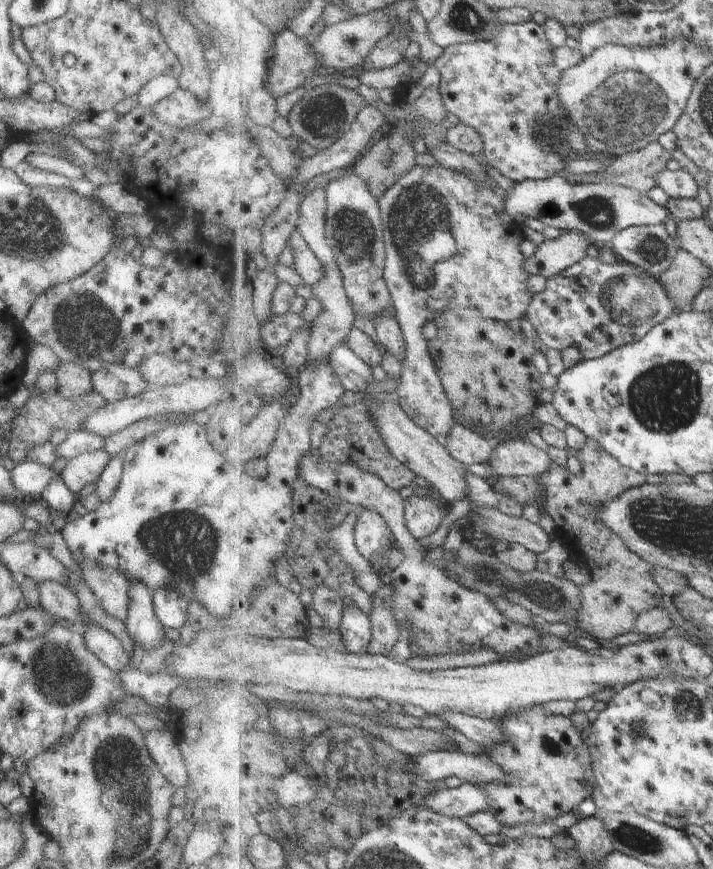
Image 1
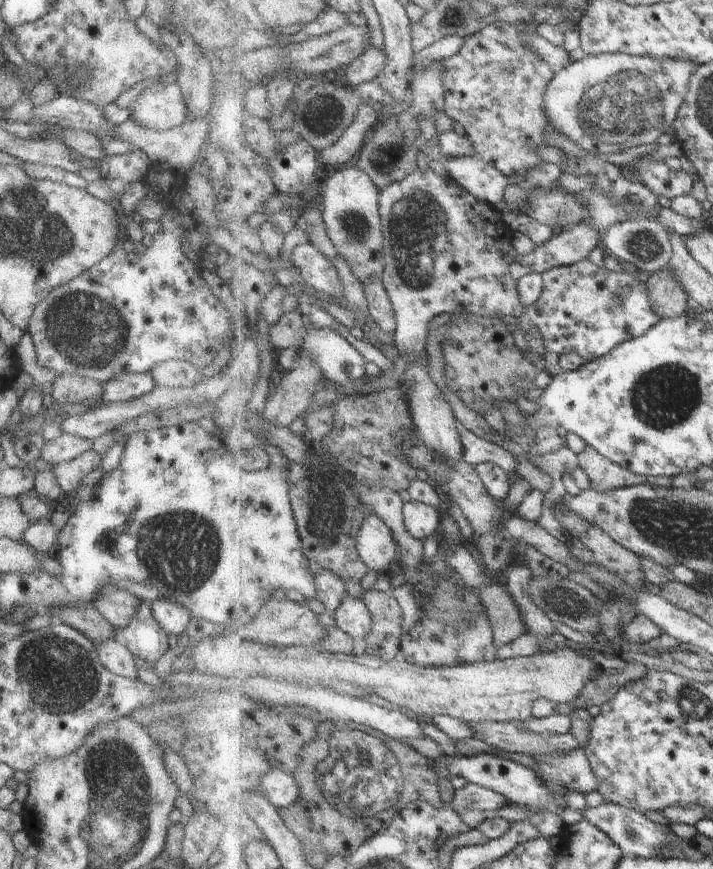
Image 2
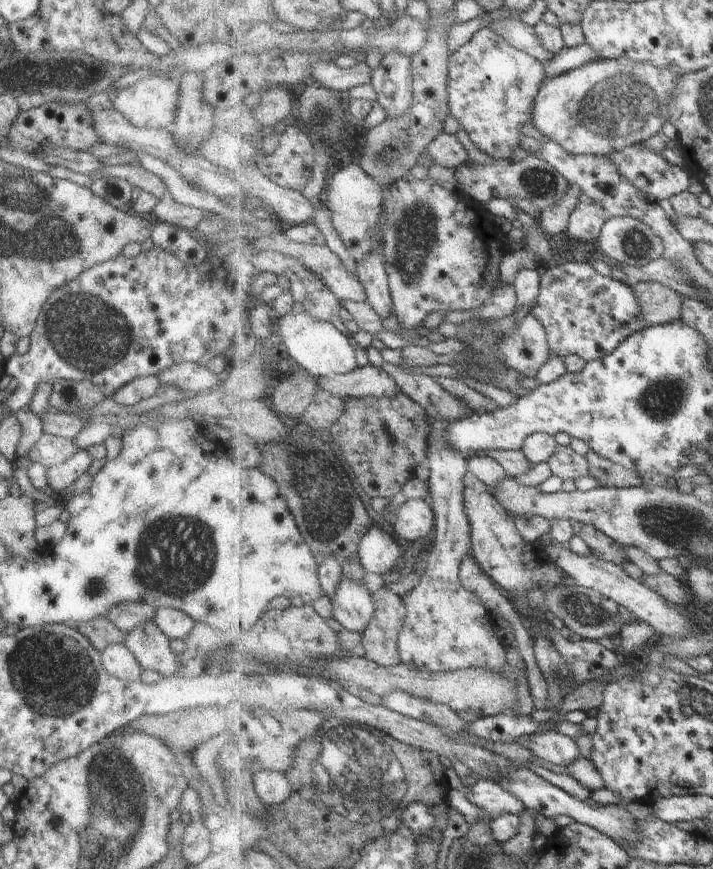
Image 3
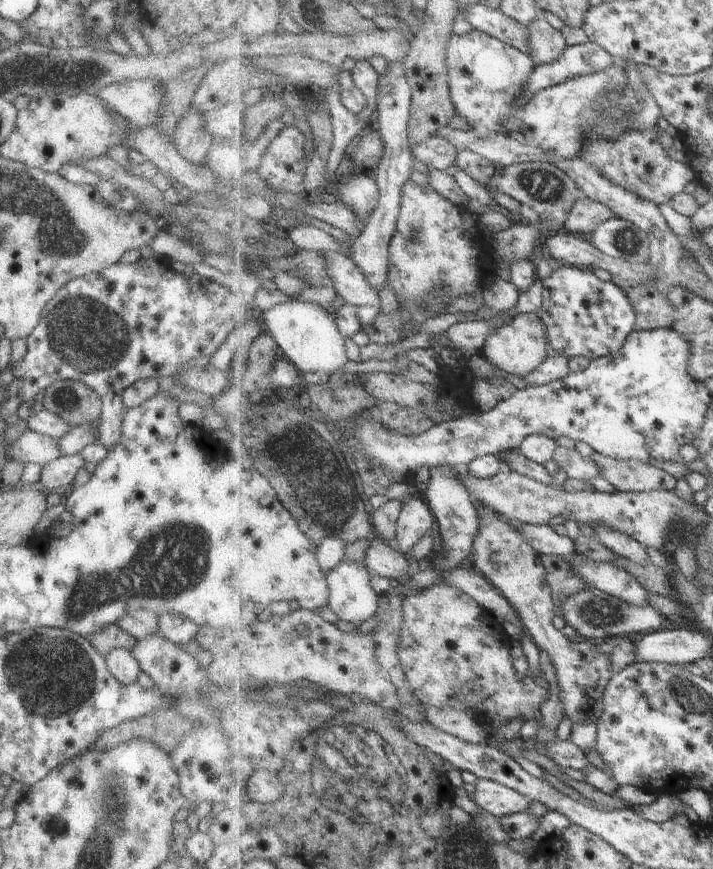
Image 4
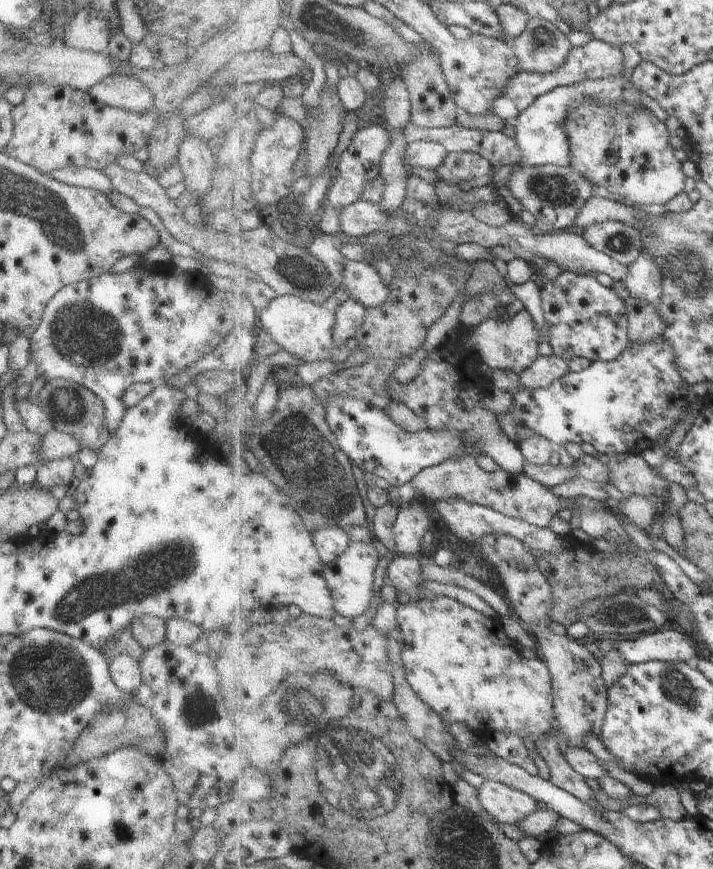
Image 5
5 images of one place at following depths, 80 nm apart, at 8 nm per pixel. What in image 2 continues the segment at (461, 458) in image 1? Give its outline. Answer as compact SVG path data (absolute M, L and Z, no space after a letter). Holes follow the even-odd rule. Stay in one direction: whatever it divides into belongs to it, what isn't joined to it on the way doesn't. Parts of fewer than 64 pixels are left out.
M461 424L459 434L464 446L464 460L474 467L481 463L493 463L513 474L518 466L515 456L511 452L497 446L485 438L480 438L477 434L467 430Z

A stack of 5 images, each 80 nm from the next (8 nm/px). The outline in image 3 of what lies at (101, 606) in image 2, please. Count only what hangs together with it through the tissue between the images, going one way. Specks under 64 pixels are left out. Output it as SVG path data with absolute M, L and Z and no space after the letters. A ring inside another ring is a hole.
M121 602L105 614L105 620L111 622L114 628L126 633L143 622L151 622L153 616L155 616L154 608L143 602Z

